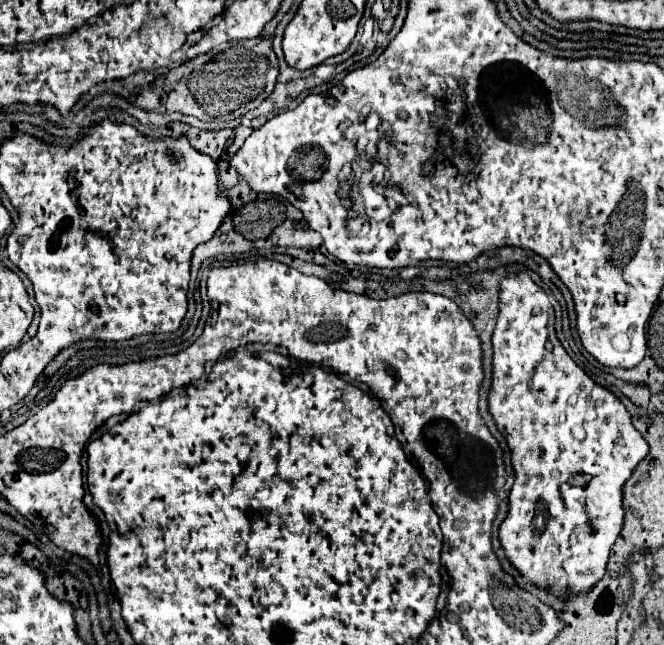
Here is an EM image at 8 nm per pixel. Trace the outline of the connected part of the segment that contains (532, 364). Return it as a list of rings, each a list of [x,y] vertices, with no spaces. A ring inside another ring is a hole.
[[[514,273],[514,275],[506,275],[504,279],[500,279],[500,295],[498,295],[498,301],[500,301],[500,313],[498,313],[498,319],[496,319],[496,327],[494,327],[494,333],[492,333],[492,385],[490,385],[490,391],[488,391],[488,411],[490,415],[494,417],[496,421],[496,427],[504,433],[506,437],[506,443],[508,443],[508,449],[512,453],[512,467],[514,467],[514,485],[510,489],[510,495],[508,495],[508,515],[506,519],[502,521],[500,525],[500,543],[502,543],[502,549],[504,549],[504,555],[508,559],[508,563],[522,575],[524,581],[532,581],[534,585],[542,587],[542,589],[548,589],[550,593],[554,593],[556,597],[560,599],[568,599],[570,593],[572,595],[582,595],[582,593],[588,593],[602,577],[604,577],[604,571],[606,571],[606,565],[608,563],[608,555],[610,555],[610,549],[614,545],[614,541],[618,539],[620,531],[622,531],[622,523],[624,523],[624,505],[622,505],[622,487],[624,483],[632,477],[634,469],[638,467],[638,463],[648,455],[648,443],[646,439],[642,437],[642,433],[632,425],[632,415],[628,413],[628,409],[618,401],[618,397],[614,393],[610,393],[606,387],[594,383],[572,359],[570,355],[566,353],[566,349],[562,347],[562,343],[558,341],[556,337],[556,331],[548,329],[548,319],[550,319],[550,305],[548,305],[548,295],[530,279],[528,273]],[[602,471],[614,471],[614,503],[610,503],[610,499],[606,501],[604,495],[600,493],[592,493],[594,485],[598,483],[598,475]],[[580,473],[588,473],[588,475],[594,475],[592,477],[592,483],[582,489],[582,487],[576,487],[576,485],[570,485],[570,477],[576,477]]]

